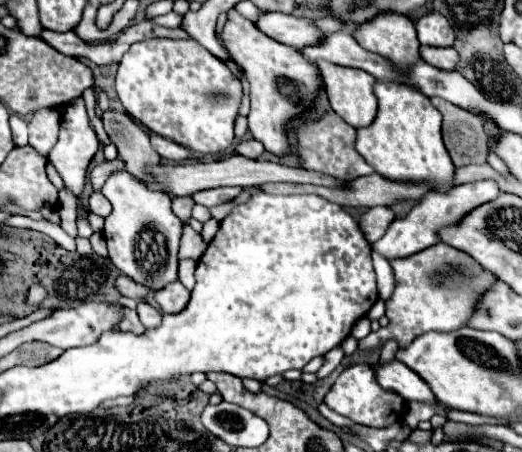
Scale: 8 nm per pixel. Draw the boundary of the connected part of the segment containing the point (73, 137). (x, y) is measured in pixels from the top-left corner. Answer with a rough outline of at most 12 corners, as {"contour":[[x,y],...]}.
{"contour":[[83,99],[61,117],[49,161],[79,195],[99,149]]}

